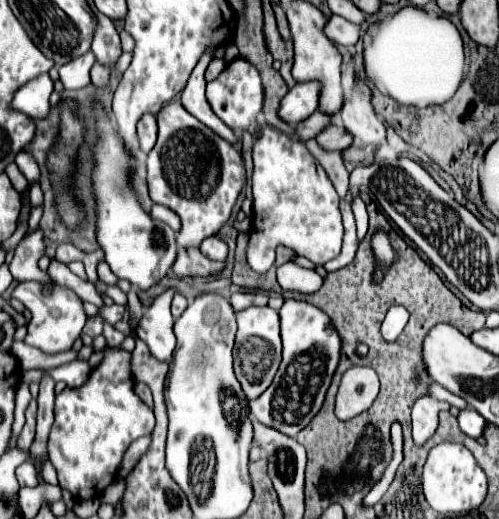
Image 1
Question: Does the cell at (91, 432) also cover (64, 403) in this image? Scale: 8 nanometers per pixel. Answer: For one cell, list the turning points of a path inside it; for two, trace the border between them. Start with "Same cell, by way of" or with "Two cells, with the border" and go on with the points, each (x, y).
Same cell, by way of (70, 411)

